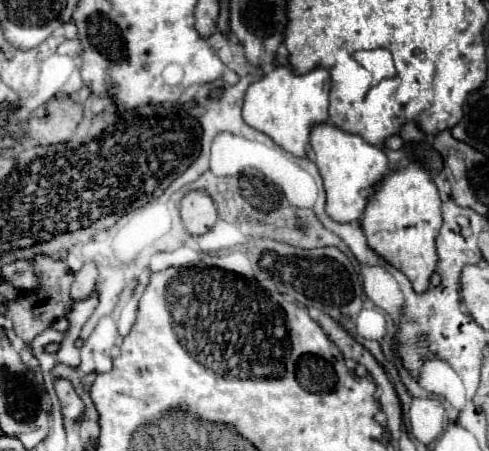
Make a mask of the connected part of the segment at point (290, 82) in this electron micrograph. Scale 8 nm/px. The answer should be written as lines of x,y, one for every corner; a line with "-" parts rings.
274,66
272,72
248,86
242,116
248,126
270,136
286,152
294,156
306,156
310,126
328,120
328,92
330,72
326,68
314,68
306,74
294,74
290,66

